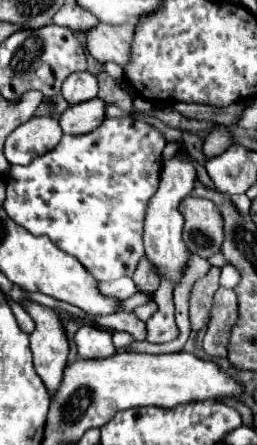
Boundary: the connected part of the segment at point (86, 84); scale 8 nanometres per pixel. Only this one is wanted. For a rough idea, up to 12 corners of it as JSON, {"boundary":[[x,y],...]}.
{"boundary":[[90,72],[70,74],[62,86],[68,104],[80,104],[98,94]]}

